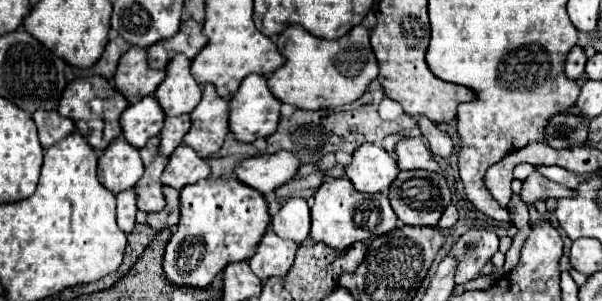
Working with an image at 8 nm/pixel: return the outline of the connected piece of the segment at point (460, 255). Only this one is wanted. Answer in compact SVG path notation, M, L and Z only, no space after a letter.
M469 229L463 233L449 249L449 255L457 259L455 283L465 285L467 281L479 277L481 269L487 265L487 261L491 261L497 249L499 237L491 229Z

